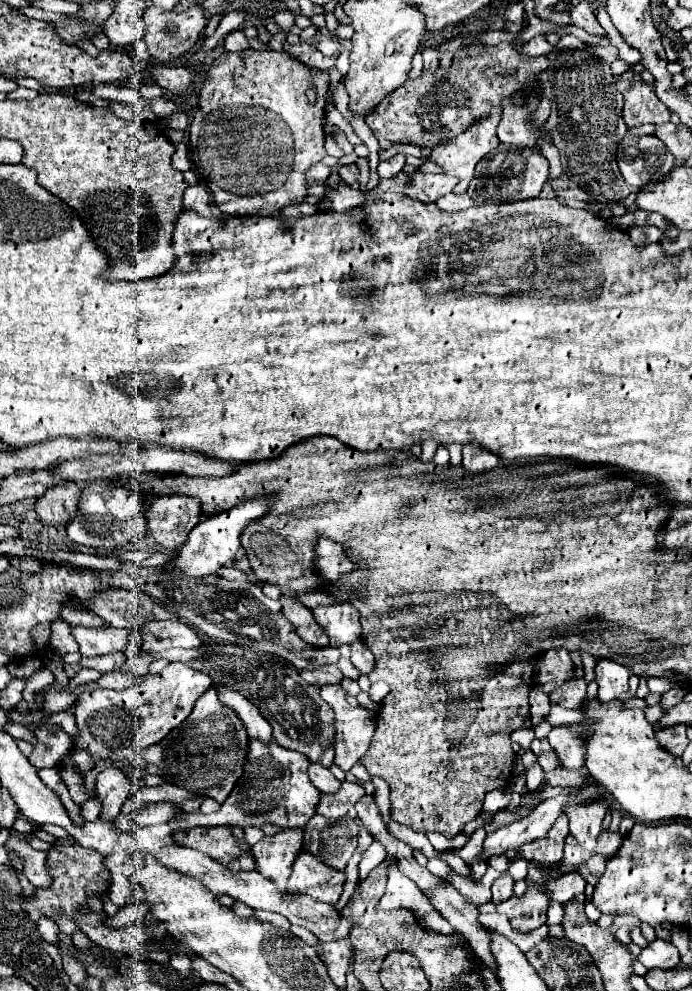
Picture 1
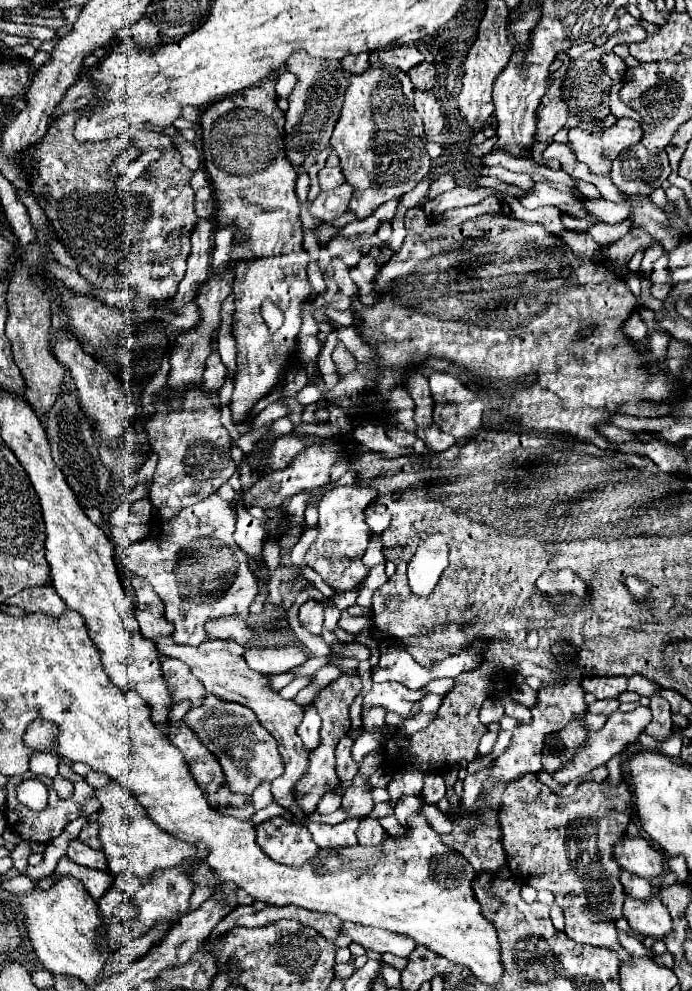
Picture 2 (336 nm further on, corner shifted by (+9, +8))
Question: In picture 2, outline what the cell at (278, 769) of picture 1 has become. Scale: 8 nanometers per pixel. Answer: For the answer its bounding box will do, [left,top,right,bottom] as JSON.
[183,701,283,795]

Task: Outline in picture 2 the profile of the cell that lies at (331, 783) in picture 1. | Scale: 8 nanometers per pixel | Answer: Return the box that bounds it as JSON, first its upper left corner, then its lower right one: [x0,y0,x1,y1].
[297,705,321,751]

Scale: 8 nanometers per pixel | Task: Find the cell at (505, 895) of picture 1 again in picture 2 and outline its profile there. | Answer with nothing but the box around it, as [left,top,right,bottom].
[499,775,633,959]

